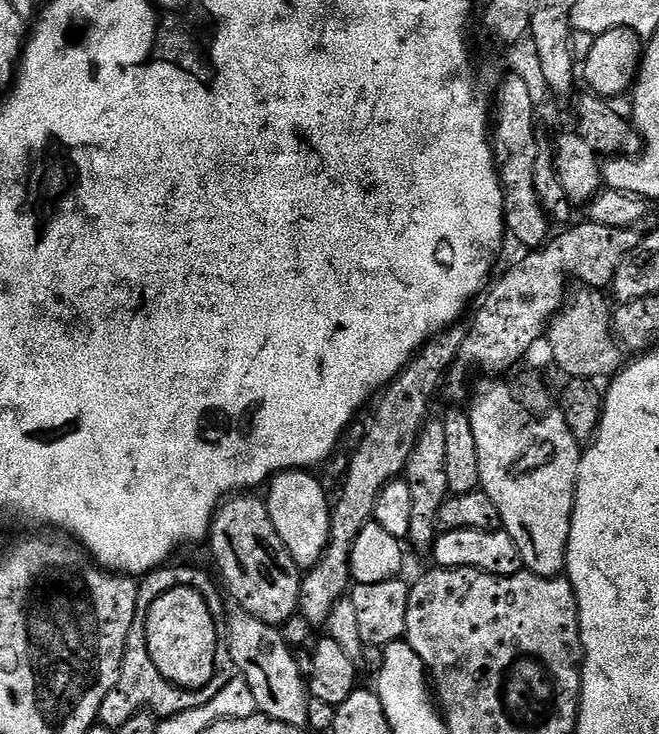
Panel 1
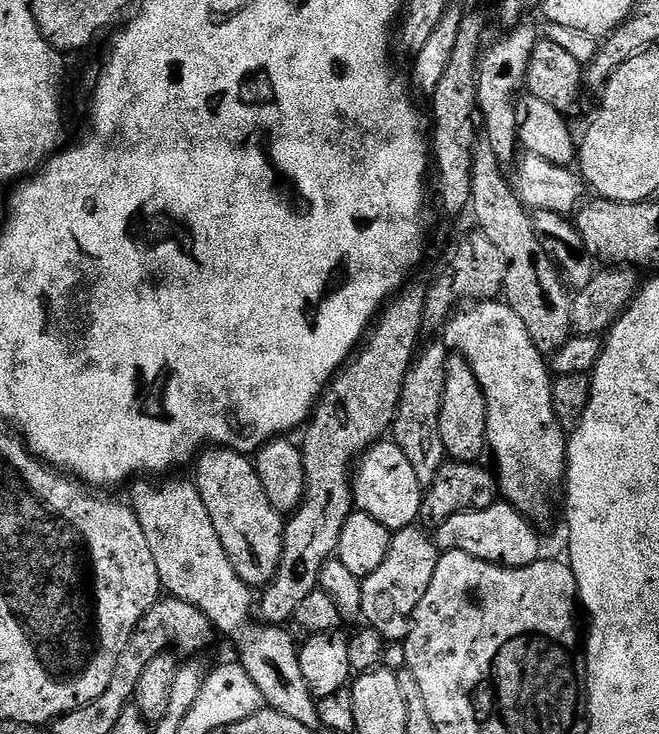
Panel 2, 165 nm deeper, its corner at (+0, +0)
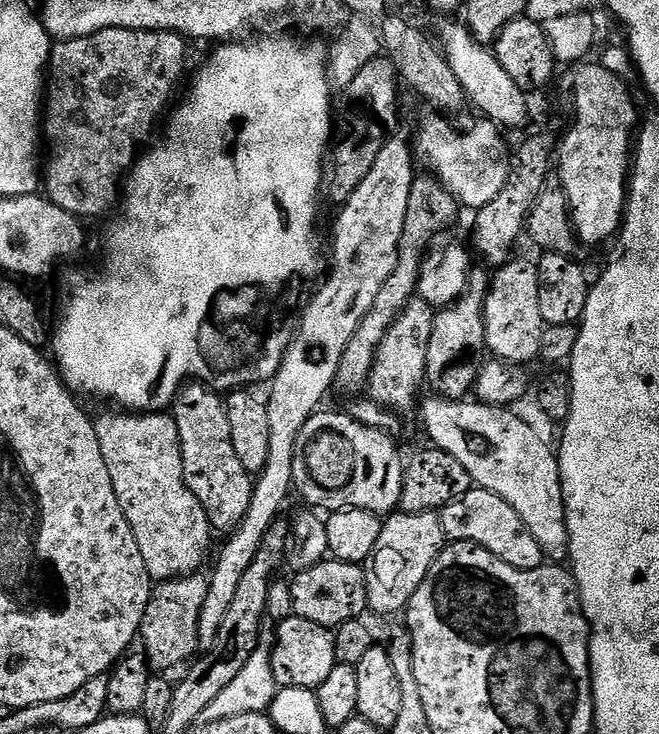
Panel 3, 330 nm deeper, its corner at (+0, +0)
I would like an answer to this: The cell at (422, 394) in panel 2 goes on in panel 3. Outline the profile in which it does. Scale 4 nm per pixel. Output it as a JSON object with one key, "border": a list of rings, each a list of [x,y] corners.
{"border":[[[414,298],[395,320],[394,326],[387,331],[386,337],[379,344],[371,368],[368,383],[368,396],[389,411],[403,412],[417,405],[420,384],[423,385],[427,372],[426,355],[429,350],[430,335],[433,334],[433,322],[436,317],[435,307],[424,300]]]}

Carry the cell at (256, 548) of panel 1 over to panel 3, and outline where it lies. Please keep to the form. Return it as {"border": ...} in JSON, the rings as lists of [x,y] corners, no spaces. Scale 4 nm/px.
{"border":[[[199,382],[185,383],[172,402],[170,414],[178,426],[178,438],[182,450],[182,466],[184,467],[184,481],[186,486],[202,502],[202,506],[208,515],[208,523],[212,525],[217,533],[231,533],[233,528],[239,526],[244,517],[244,511],[252,497],[253,477],[242,466],[237,451],[234,450],[234,443],[231,441],[230,418],[225,408],[225,401],[217,389],[210,388]]]}

